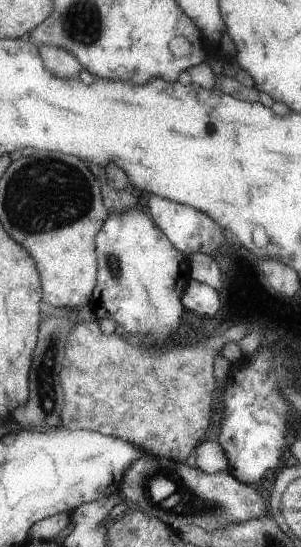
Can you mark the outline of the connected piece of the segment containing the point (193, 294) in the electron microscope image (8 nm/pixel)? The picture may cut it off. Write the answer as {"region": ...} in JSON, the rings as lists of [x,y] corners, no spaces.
{"region":[[[190,279],[184,287],[184,291],[180,297],[181,304],[187,311],[195,315],[214,315],[220,307],[220,297],[218,292],[214,291],[206,283],[200,283]]]}

